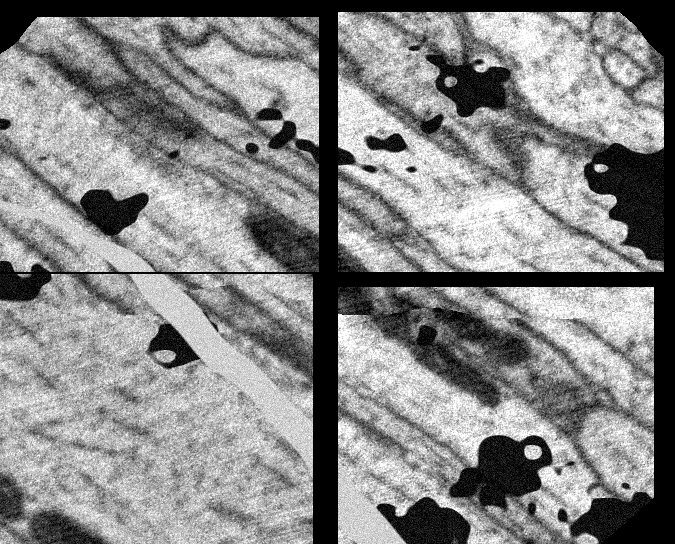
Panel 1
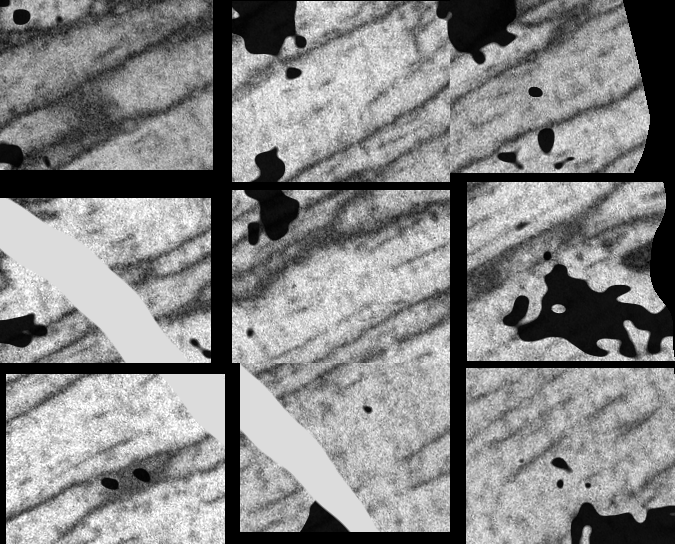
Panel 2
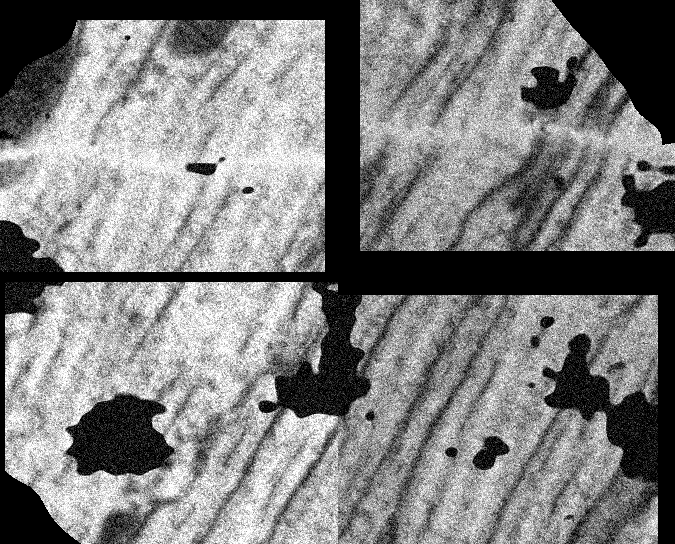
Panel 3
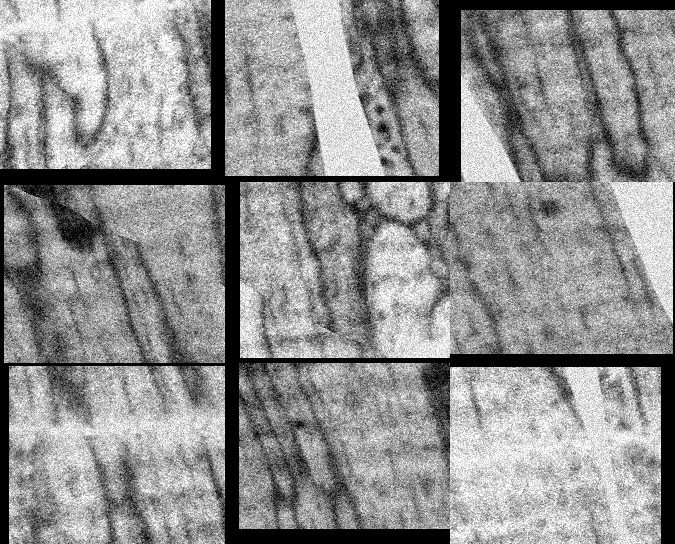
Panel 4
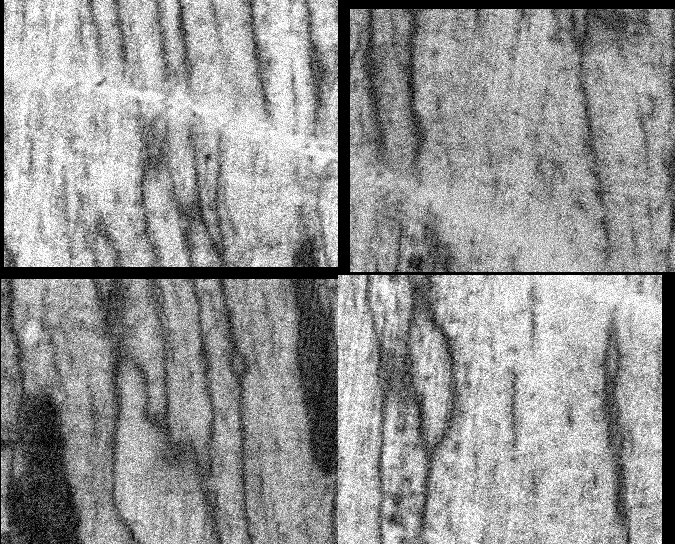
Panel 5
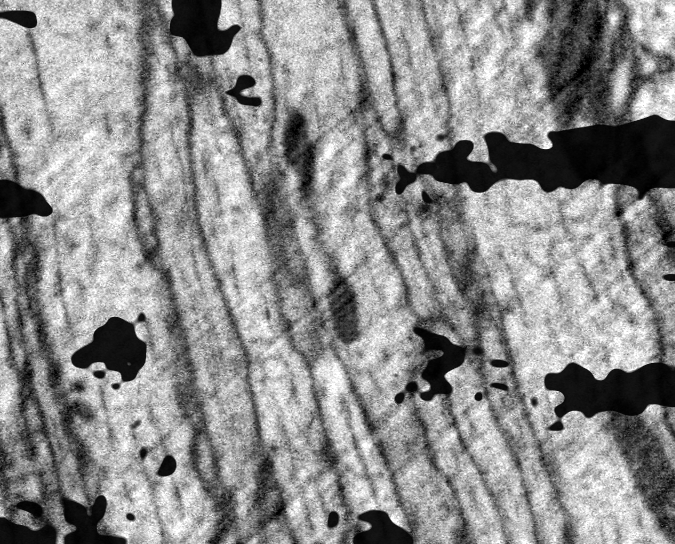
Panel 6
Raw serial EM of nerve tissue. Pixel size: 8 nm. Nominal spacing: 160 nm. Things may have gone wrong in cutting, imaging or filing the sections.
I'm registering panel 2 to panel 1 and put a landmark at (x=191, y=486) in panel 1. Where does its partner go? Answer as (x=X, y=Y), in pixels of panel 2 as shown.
(x=444, y=440)

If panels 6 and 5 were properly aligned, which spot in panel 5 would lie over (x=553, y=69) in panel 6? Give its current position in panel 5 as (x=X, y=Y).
(x=64, y=476)

